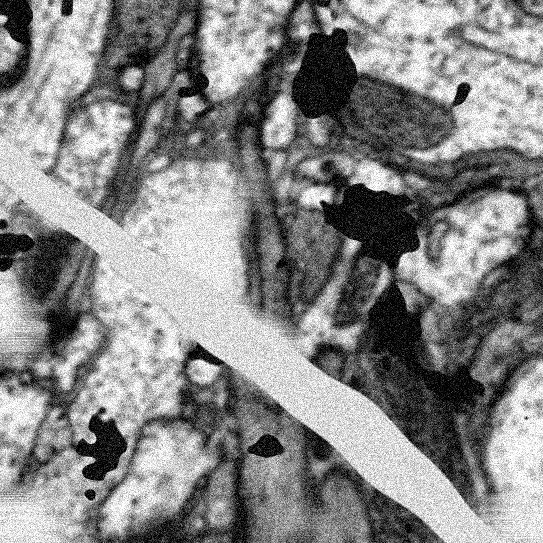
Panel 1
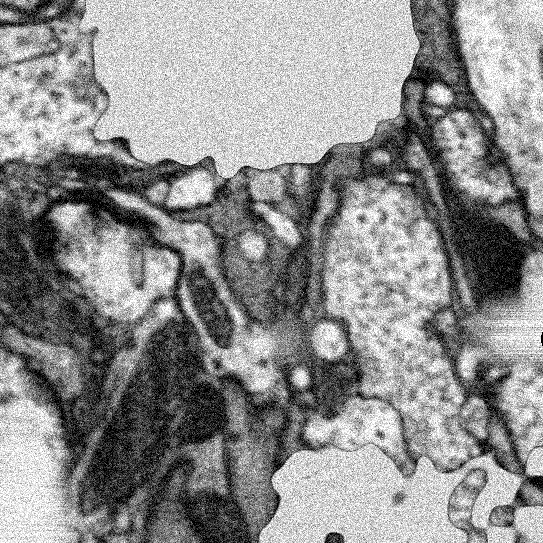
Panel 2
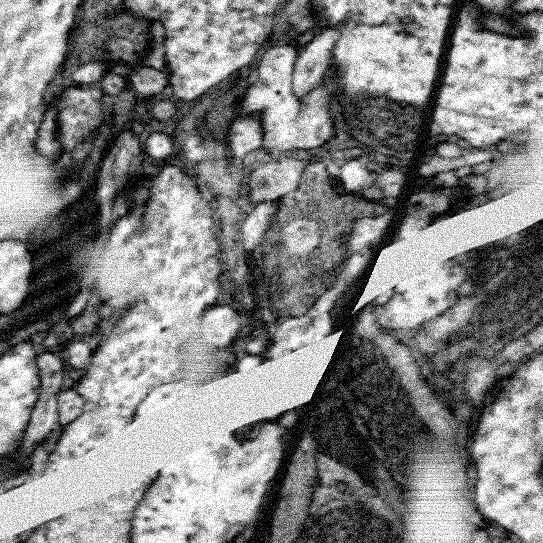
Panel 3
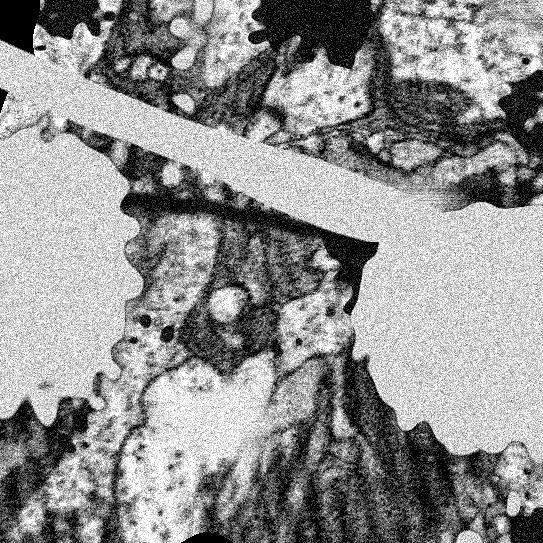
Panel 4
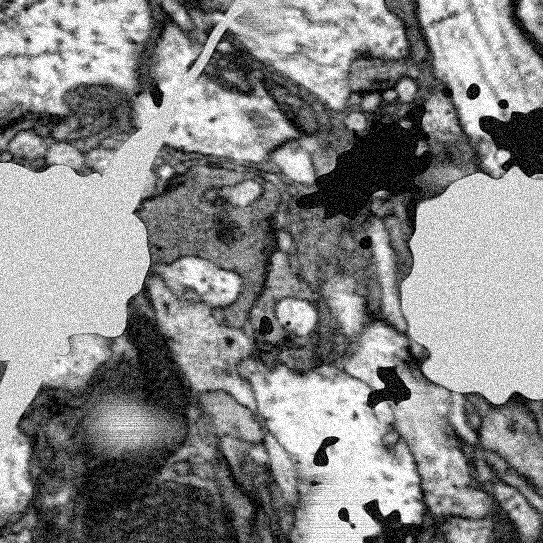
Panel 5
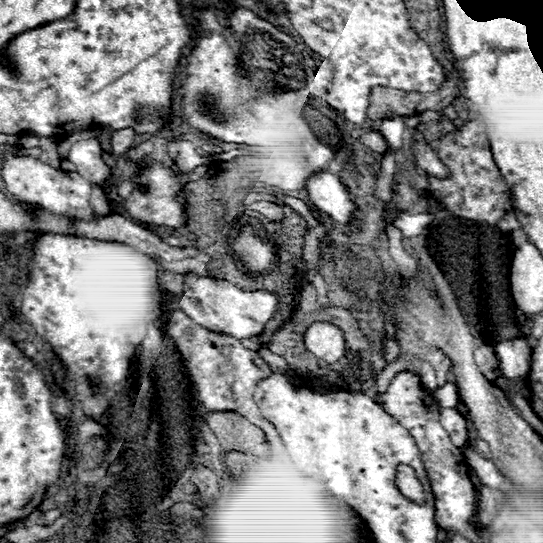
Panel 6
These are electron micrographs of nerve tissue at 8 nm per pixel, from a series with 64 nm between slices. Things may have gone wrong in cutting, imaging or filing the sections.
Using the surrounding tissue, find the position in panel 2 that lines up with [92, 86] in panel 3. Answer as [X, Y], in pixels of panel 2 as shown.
[444, 108]

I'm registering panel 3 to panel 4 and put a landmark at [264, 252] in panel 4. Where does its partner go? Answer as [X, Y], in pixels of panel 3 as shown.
[253, 267]

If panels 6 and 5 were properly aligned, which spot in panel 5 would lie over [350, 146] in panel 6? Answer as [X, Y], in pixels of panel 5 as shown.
[330, 124]

